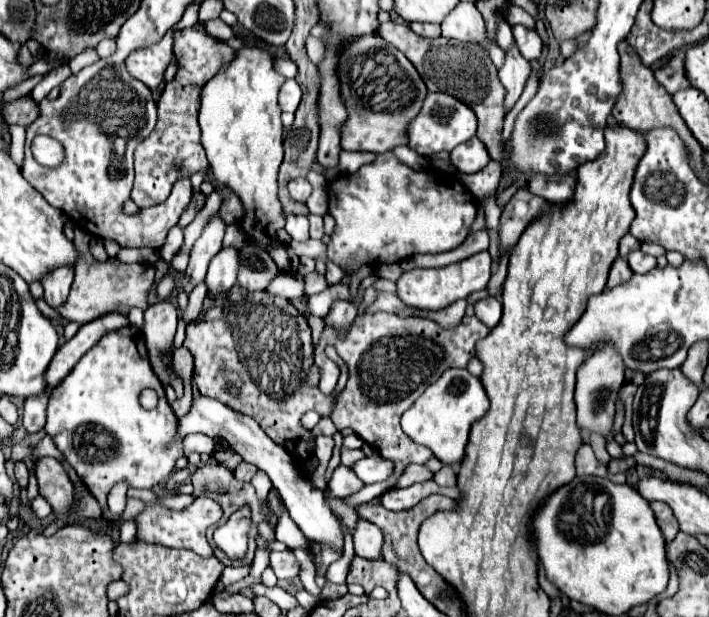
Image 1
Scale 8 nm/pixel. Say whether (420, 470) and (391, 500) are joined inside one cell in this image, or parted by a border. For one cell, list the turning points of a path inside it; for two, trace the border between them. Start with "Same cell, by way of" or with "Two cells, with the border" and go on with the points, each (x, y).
Two cells, with the border (392, 489), (408, 488), (410, 487), (410, 485), (413, 485), (414, 483), (432, 480)

